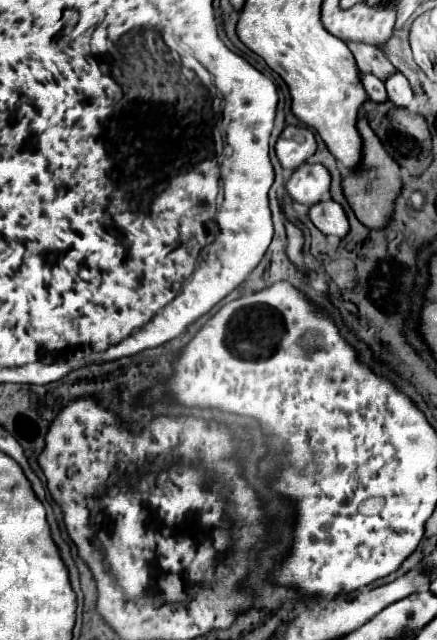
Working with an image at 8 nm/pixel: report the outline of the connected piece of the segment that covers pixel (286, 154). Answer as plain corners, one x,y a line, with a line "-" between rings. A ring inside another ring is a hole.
287,125
275,143
275,153
283,169
295,171
295,167
303,165
317,149
315,137
307,127

